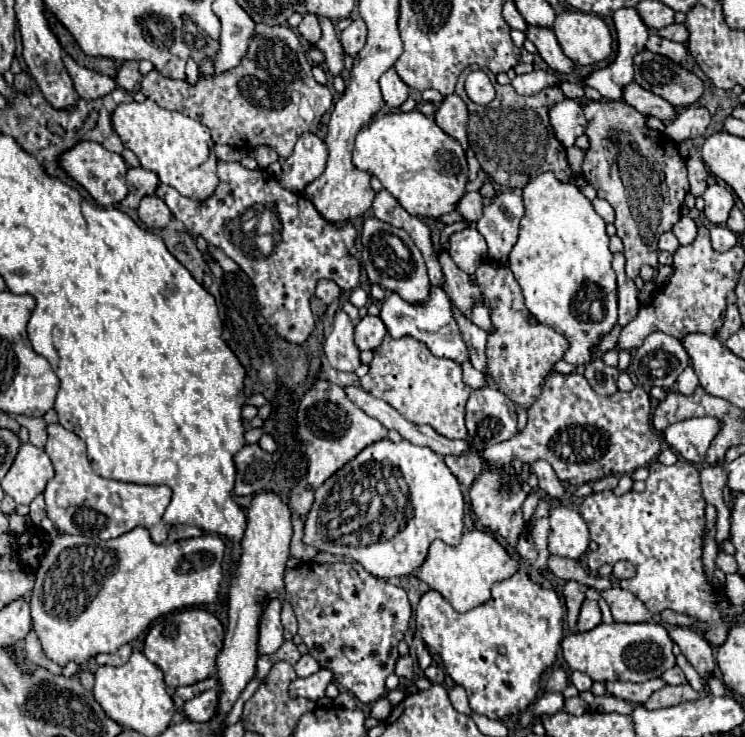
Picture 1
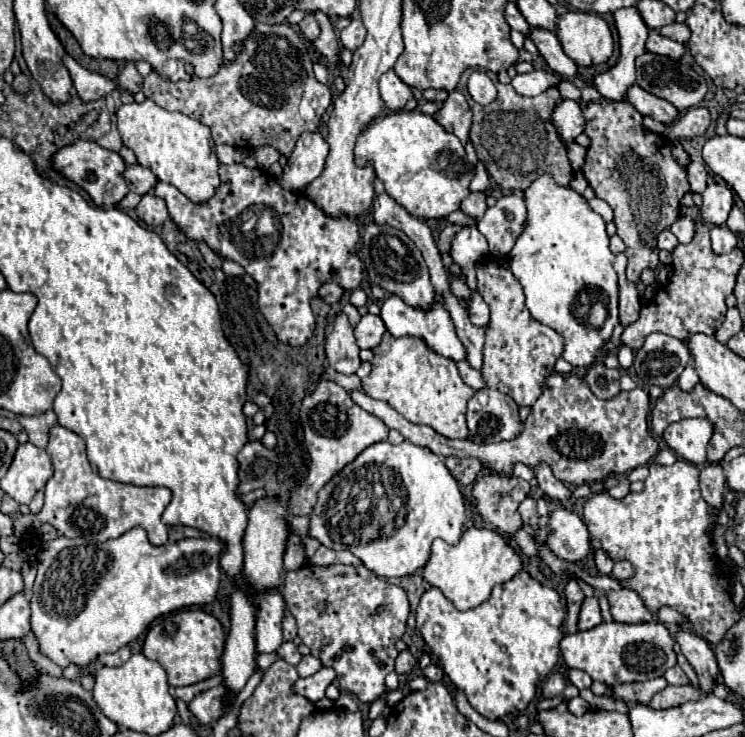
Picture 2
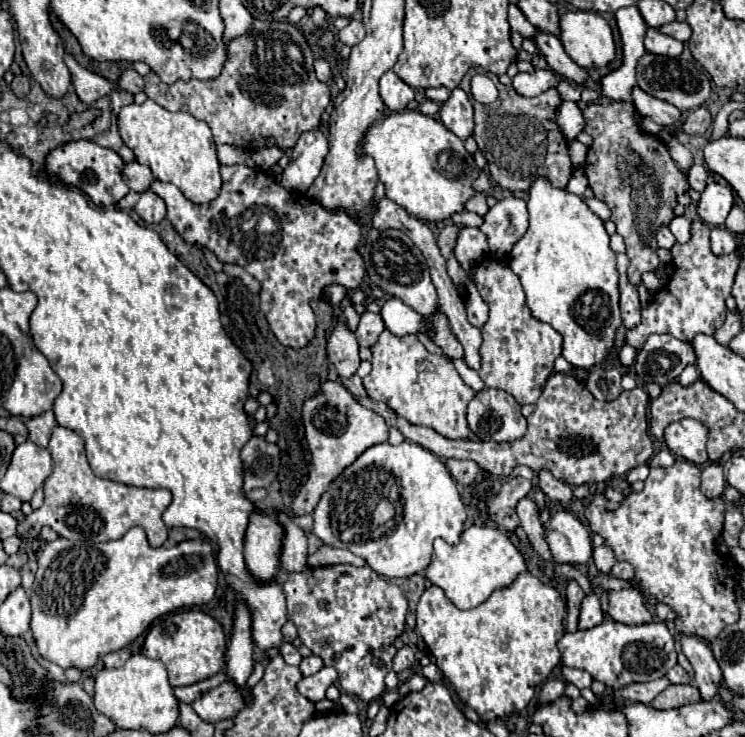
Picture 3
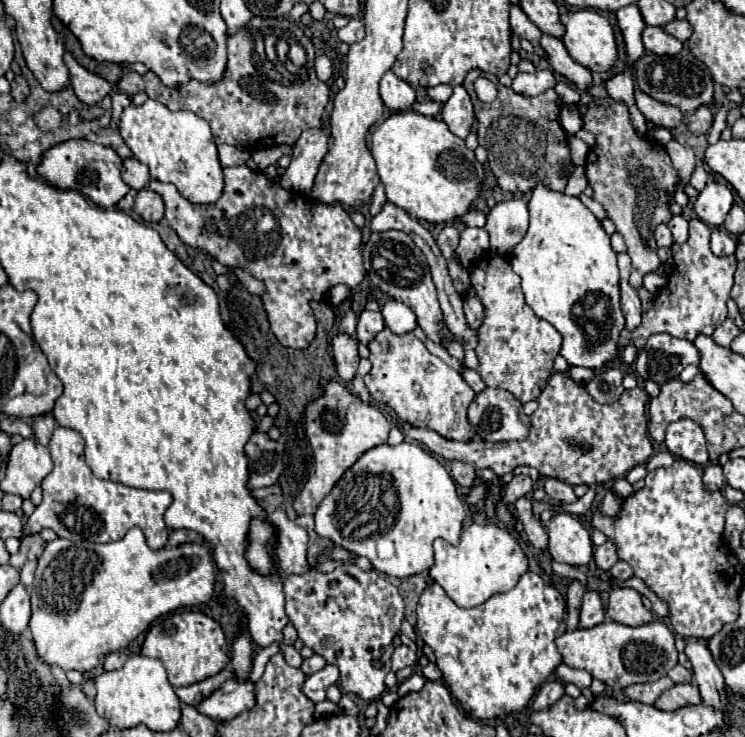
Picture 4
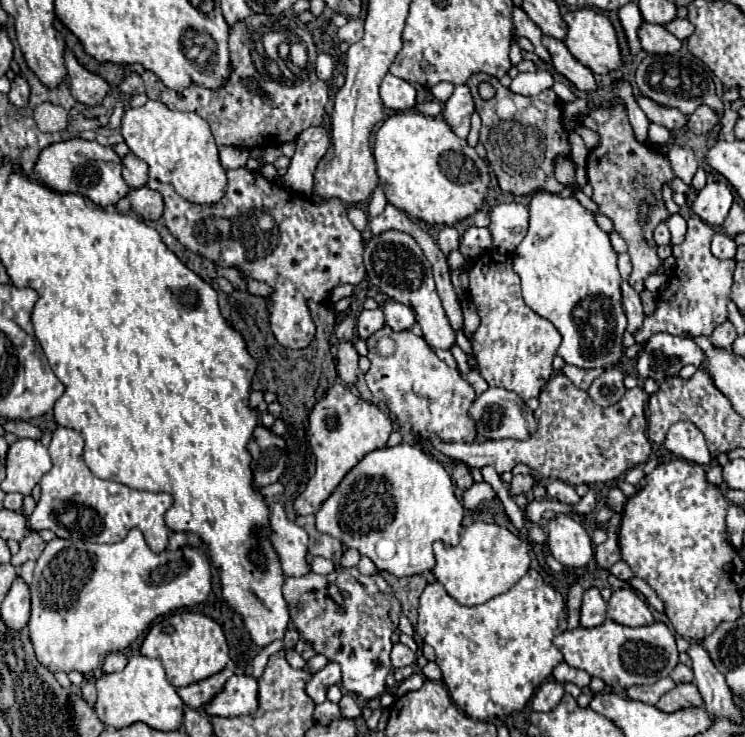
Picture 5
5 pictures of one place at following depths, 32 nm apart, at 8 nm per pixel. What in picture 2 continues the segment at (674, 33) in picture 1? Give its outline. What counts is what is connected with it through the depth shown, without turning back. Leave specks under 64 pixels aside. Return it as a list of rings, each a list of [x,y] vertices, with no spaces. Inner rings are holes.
[[[678,22],[664,26],[664,28],[660,30],[660,34],[662,34],[662,36],[668,36],[670,40],[682,42],[682,44],[686,44],[688,38],[690,38],[690,30],[688,30],[688,26],[686,26],[686,24],[678,24]]]

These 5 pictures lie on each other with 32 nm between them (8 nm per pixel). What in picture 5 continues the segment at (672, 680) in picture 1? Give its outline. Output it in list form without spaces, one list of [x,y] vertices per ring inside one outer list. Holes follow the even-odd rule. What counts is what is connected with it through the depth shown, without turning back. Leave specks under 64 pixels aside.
[[[678,664],[672,672],[670,672],[670,678],[678,684],[678,682],[692,682],[694,680],[694,674],[692,674],[692,670],[688,668],[688,666],[684,666],[684,664]]]

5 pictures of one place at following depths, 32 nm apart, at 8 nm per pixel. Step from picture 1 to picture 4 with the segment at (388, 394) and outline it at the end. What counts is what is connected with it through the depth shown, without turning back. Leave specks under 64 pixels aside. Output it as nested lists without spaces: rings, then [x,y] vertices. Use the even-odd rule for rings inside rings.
[[[384,328],[368,348],[372,370],[364,376],[364,384],[374,402],[386,404],[400,420],[412,426],[430,428],[448,440],[470,440],[472,426],[468,424],[466,408],[476,392],[454,368],[438,356],[432,356],[412,332],[398,336]]]

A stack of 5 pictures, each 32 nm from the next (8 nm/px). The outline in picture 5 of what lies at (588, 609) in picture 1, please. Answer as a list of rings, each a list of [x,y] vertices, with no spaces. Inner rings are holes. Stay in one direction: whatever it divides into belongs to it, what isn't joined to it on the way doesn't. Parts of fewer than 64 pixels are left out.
[[[590,588],[584,592],[582,600],[582,618],[580,626],[582,628],[594,628],[606,620],[606,602],[602,600],[600,592],[596,588]]]

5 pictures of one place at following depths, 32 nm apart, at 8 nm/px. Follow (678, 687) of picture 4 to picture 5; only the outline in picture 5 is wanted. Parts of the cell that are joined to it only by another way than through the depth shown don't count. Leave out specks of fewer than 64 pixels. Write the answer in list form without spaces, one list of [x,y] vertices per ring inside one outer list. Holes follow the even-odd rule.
[[[694,682],[676,684],[676,688],[666,692],[656,704],[656,708],[660,708],[662,712],[676,712],[676,710],[690,708],[690,706],[702,706],[702,696]]]

